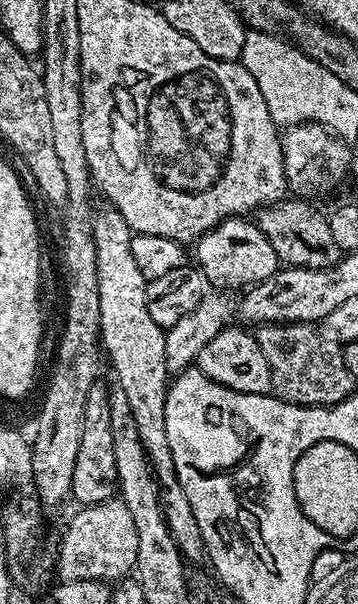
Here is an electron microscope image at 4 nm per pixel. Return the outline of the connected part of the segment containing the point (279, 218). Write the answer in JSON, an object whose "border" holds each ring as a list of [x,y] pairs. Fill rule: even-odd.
{"border":[[[288,197],[268,207],[261,208],[256,215],[256,224],[270,245],[273,246],[275,255],[279,257],[281,264],[300,268],[322,269],[333,267],[342,257],[342,252],[335,244],[330,234],[330,225],[325,212],[320,212],[315,204],[306,202],[296,197]]]}

